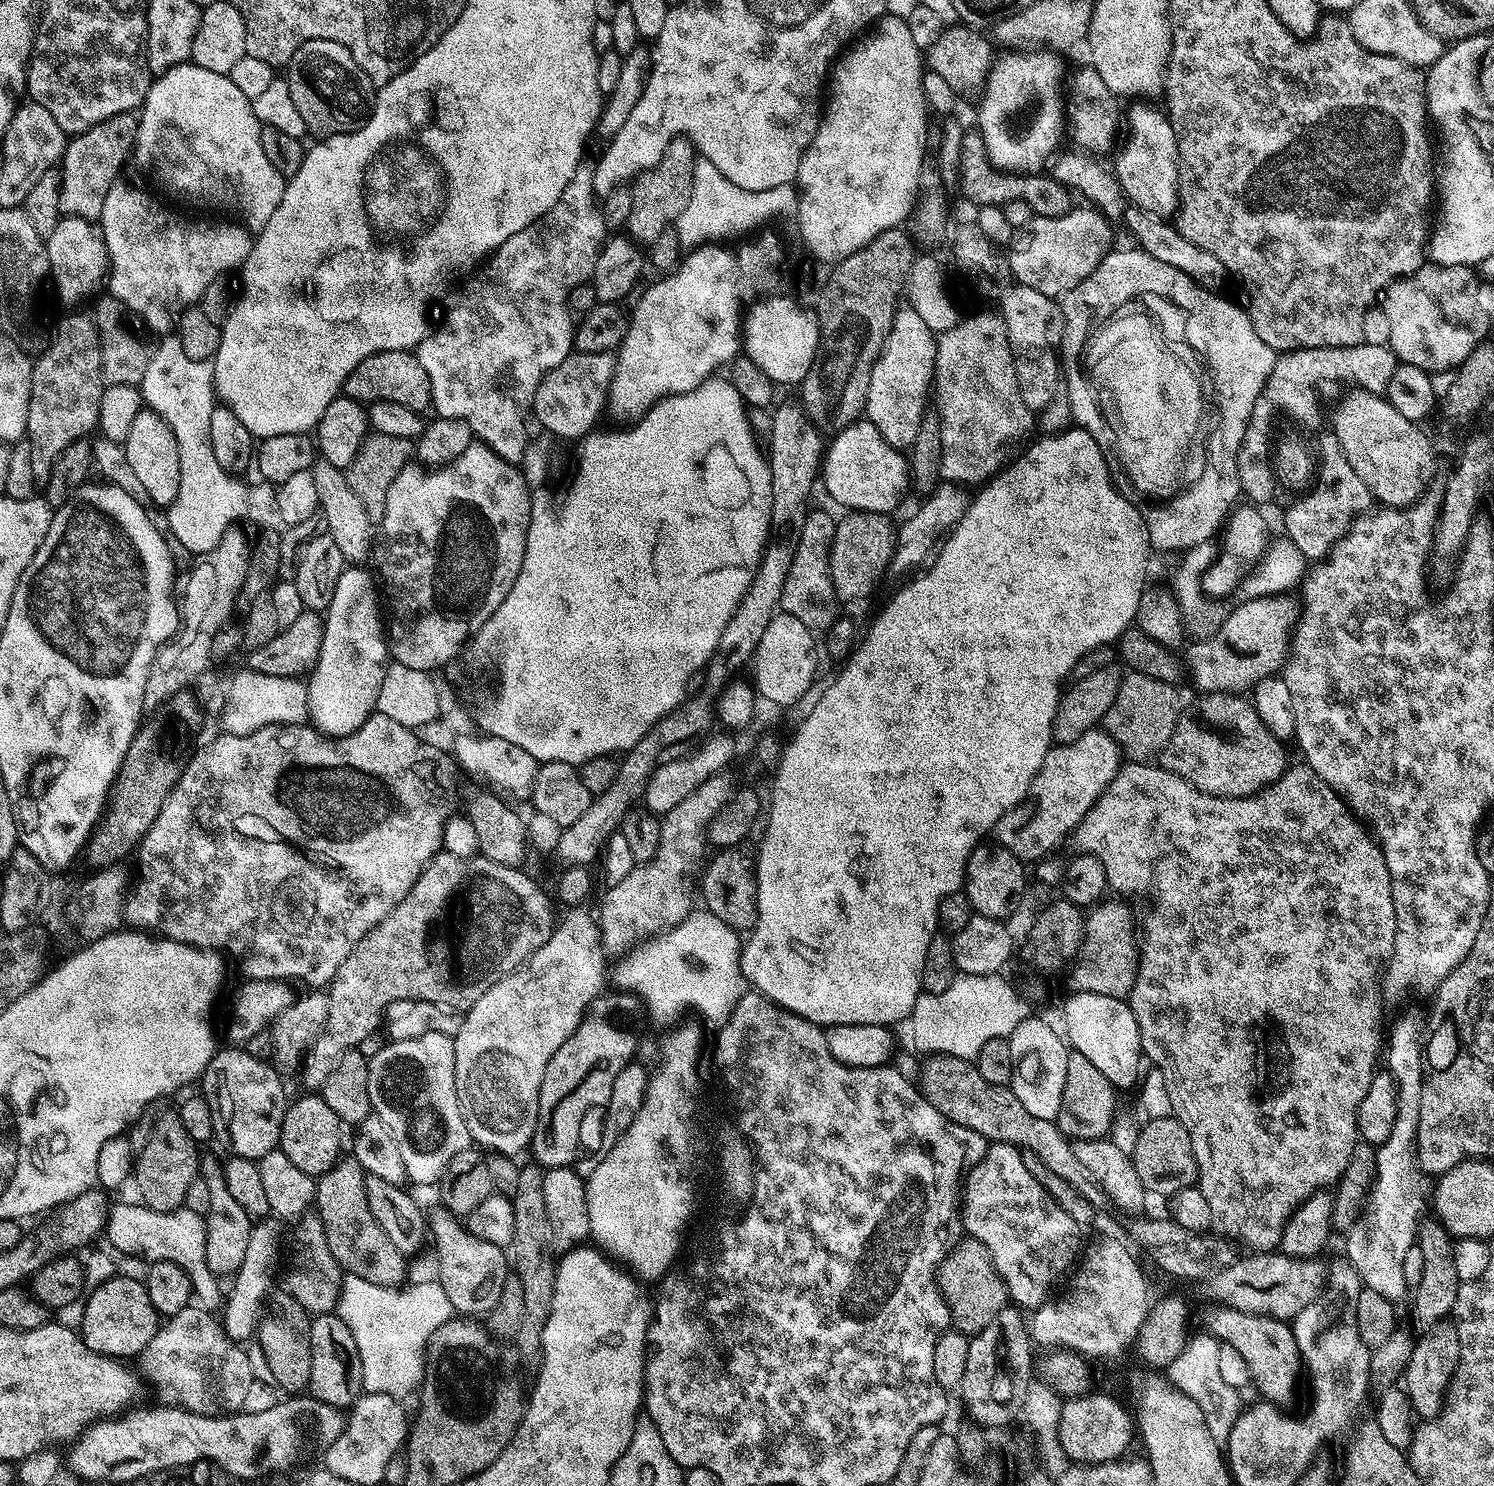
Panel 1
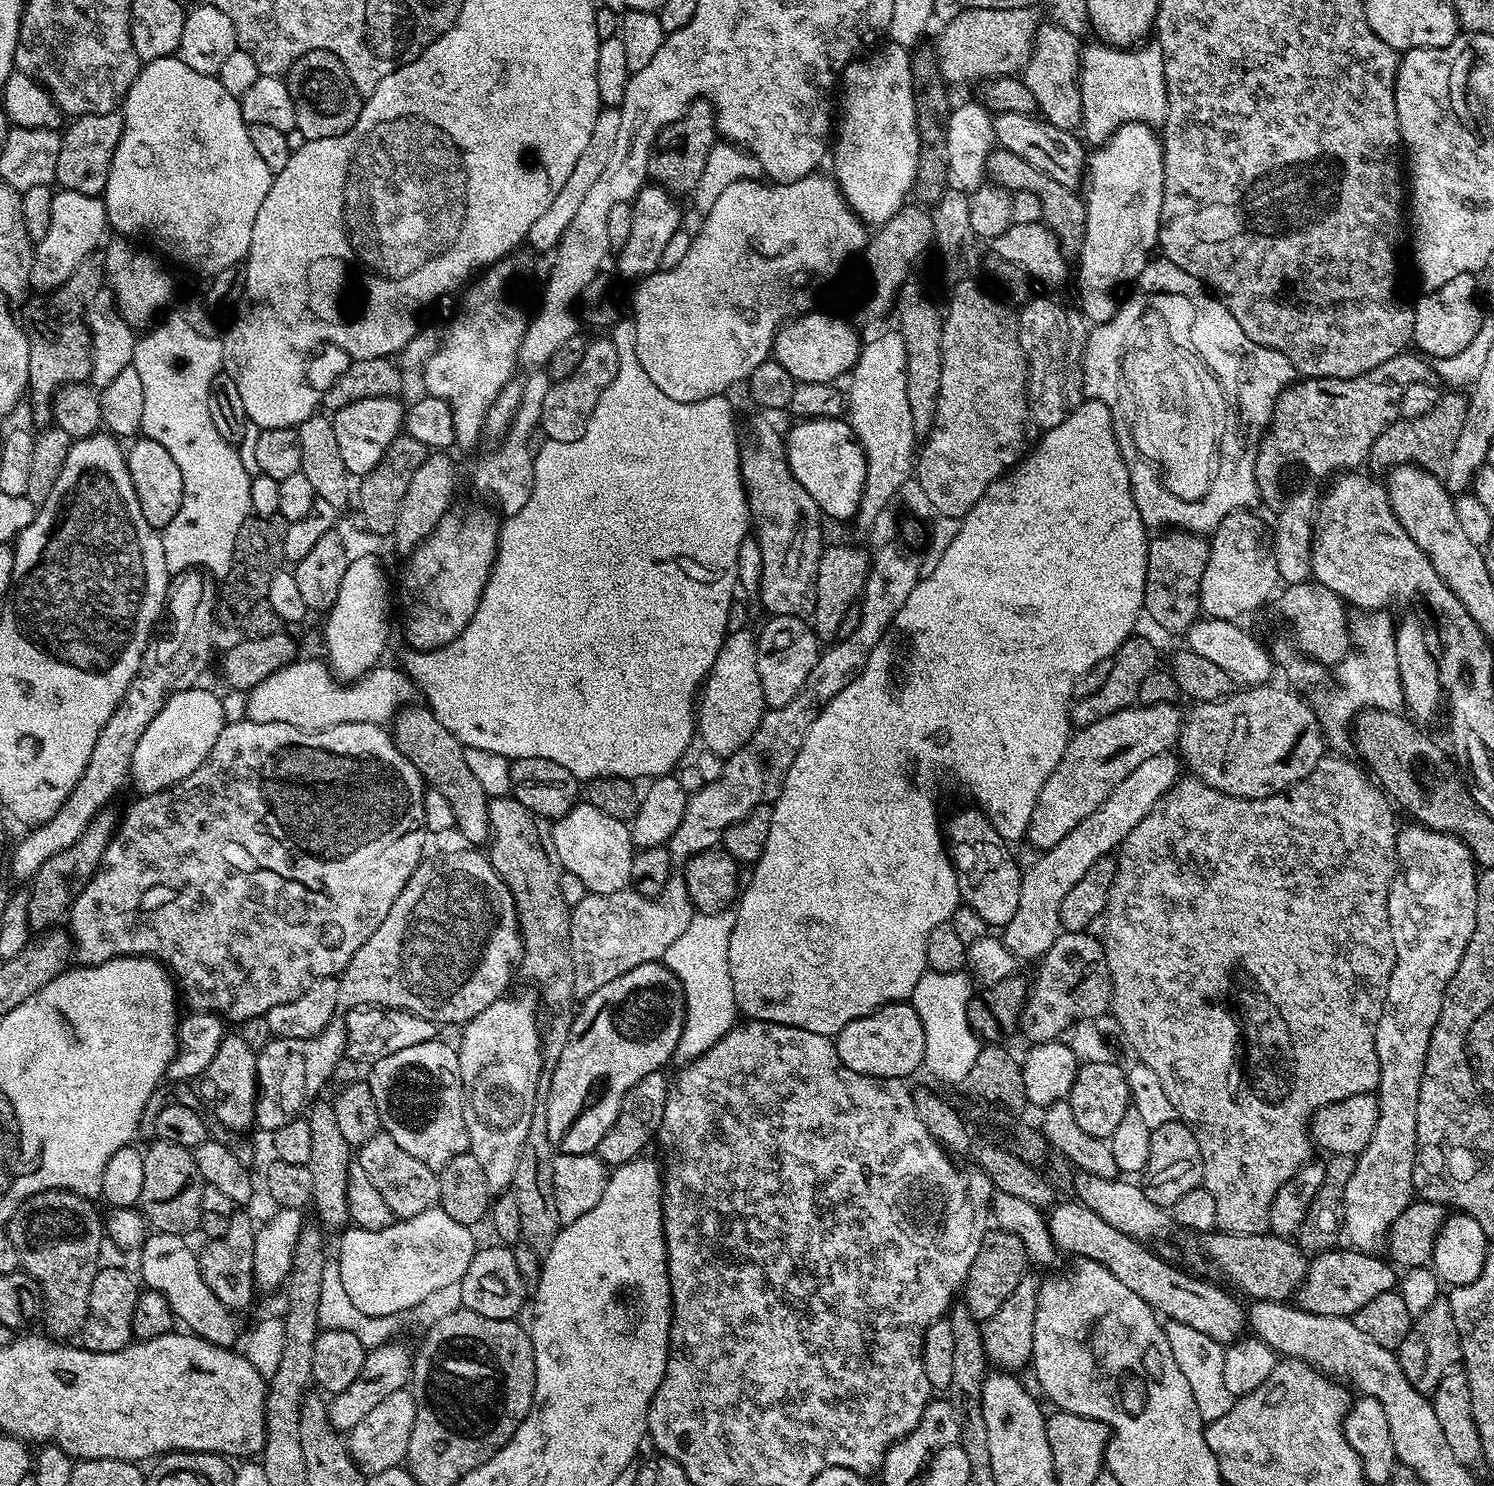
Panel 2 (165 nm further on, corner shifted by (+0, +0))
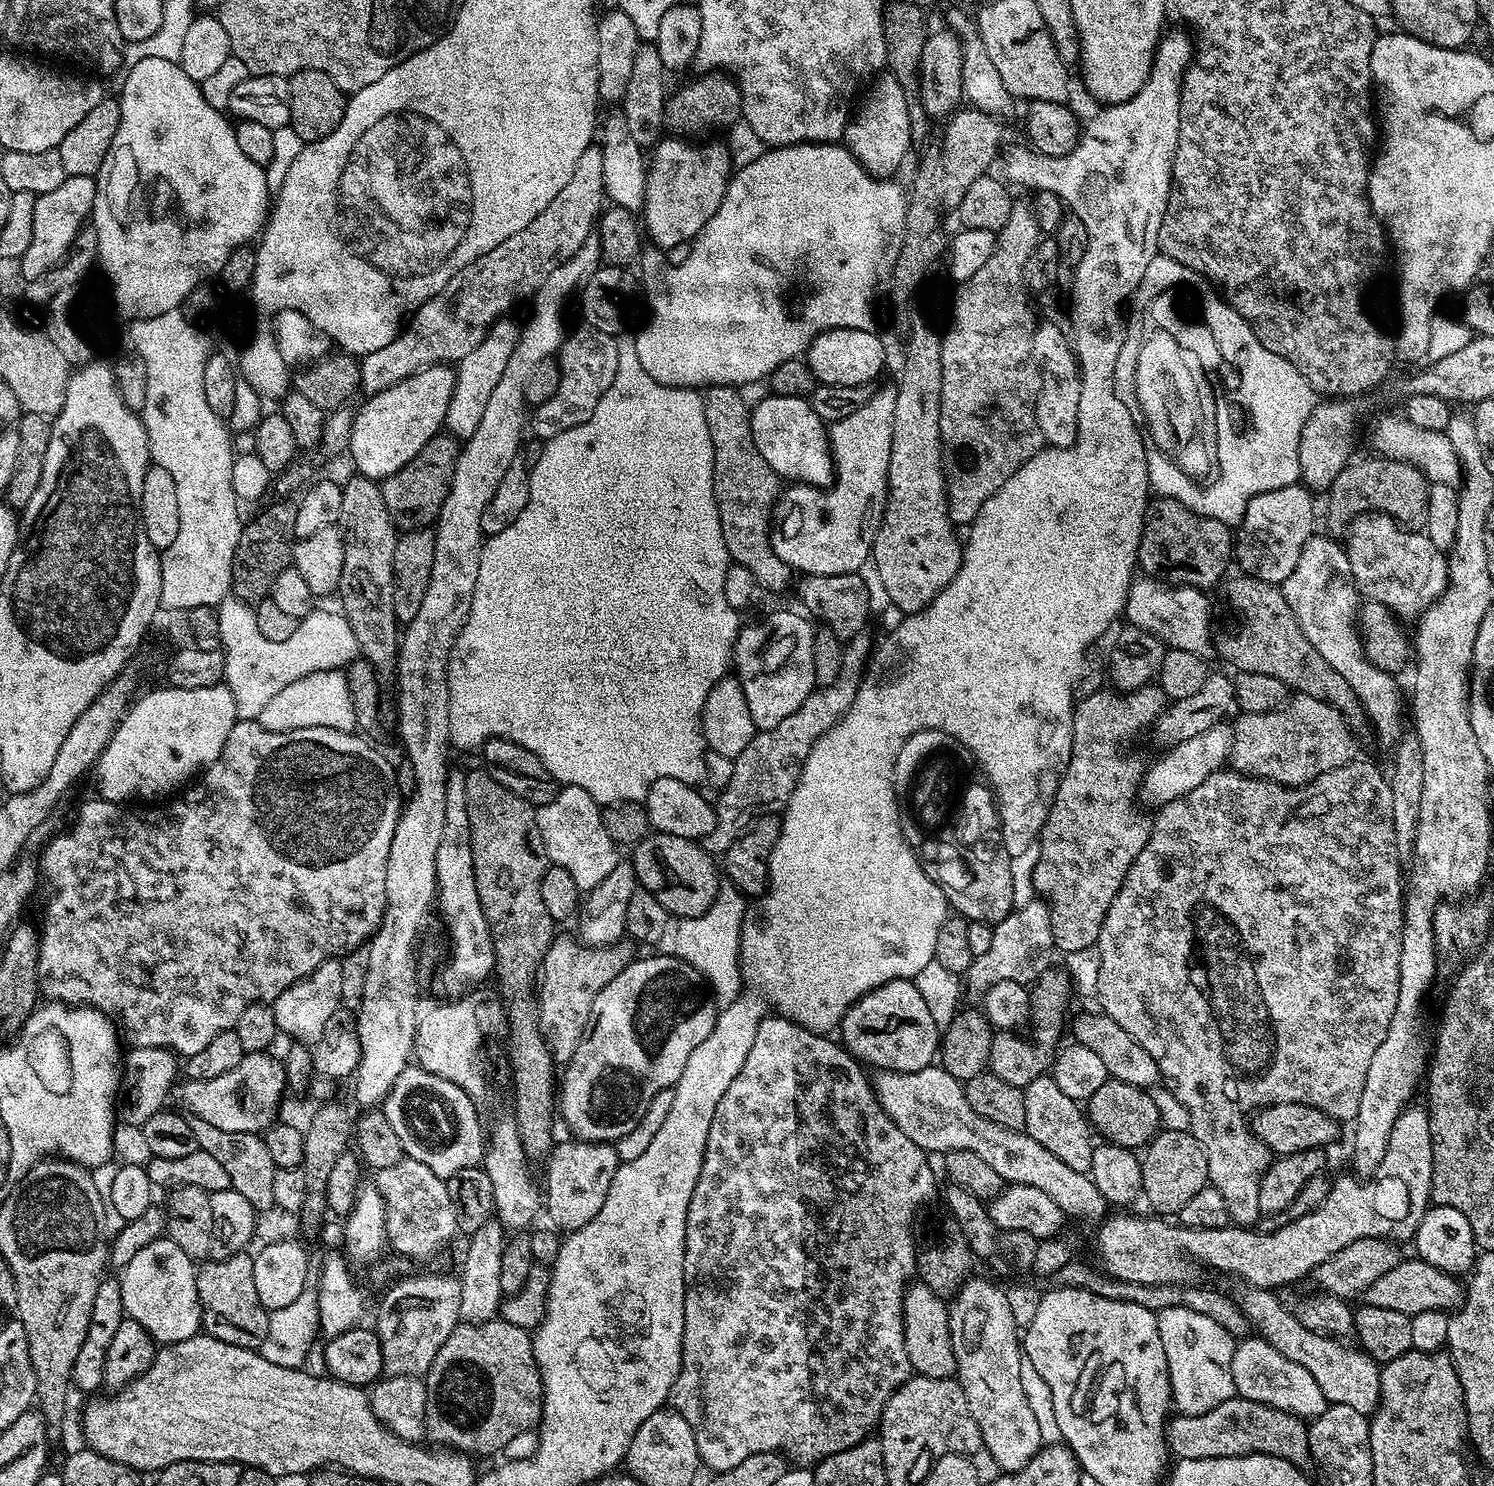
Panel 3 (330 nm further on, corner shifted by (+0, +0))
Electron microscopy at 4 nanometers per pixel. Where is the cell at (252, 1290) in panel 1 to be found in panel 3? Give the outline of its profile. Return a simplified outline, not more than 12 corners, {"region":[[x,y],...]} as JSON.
{"region":[[167,1236],[119,1279],[125,1315],[159,1345],[199,1333],[197,1269]]}

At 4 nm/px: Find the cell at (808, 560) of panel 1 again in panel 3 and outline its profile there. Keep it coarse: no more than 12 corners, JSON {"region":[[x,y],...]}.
{"region":[[735,387],[703,393],[714,498],[729,557],[761,589],[793,569],[774,554],[781,477],[754,446]]}

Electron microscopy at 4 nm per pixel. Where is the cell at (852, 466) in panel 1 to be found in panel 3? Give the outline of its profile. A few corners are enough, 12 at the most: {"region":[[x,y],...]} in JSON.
{"region":[[768,394],[748,421],[788,482],[827,488],[828,428],[805,397]]}

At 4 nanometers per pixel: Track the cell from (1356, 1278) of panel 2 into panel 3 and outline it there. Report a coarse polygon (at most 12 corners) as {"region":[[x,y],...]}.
{"region":[[1401,1259],[1362,1293],[1363,1303],[1413,1317],[1460,1307],[1451,1272]]}

